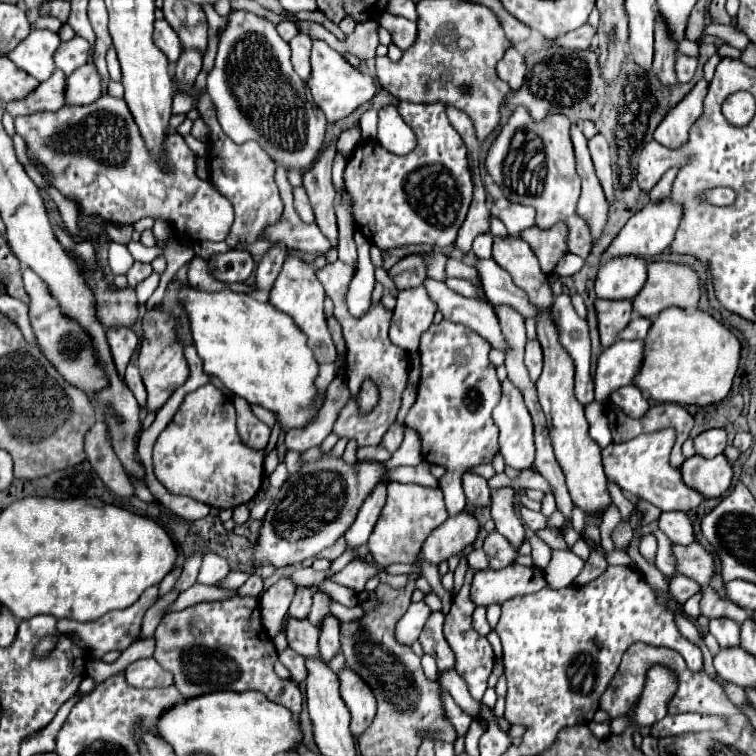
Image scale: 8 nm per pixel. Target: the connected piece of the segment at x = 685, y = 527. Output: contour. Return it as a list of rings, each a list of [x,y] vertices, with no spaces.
[[[662,512],[658,526],[676,544],[686,546],[688,542],[694,542],[694,530],[684,512]]]

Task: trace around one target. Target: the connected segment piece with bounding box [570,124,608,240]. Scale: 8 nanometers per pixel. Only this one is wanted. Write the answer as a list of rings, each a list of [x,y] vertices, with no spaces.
[[[572,124],[570,130],[572,136],[572,144],[574,144],[574,154],[576,154],[576,170],[578,176],[582,178],[582,196],[578,202],[578,214],[588,222],[594,240],[602,234],[602,228],[606,224],[606,216],[608,216],[608,202],[604,198],[602,186],[596,178],[596,172],[592,170],[592,158],[586,146],[586,138],[582,134],[582,130]]]

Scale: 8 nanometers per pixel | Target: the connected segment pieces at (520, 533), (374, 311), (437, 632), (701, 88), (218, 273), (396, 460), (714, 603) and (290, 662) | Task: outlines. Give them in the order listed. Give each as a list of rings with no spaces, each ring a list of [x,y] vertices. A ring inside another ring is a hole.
[[[500,488],[492,490],[492,520],[496,522],[496,530],[518,550],[526,536],[524,536],[524,524],[520,516],[514,512],[514,490],[512,488]]]
[[[340,260],[316,270],[318,280],[320,280],[326,296],[330,296],[334,302],[334,318],[342,326],[344,340],[346,340],[346,354],[348,354],[346,356],[346,382],[348,382],[348,390],[350,390],[352,398],[342,408],[342,412],[334,424],[334,432],[338,436],[354,438],[358,442],[358,446],[372,446],[372,444],[380,444],[388,426],[396,418],[396,412],[400,408],[400,396],[402,396],[402,390],[406,388],[406,382],[408,382],[410,362],[408,362],[408,356],[398,346],[394,346],[388,338],[388,326],[390,326],[392,312],[388,312],[388,308],[384,308],[384,304],[370,306],[368,314],[364,314],[360,318],[356,318],[348,312],[346,292],[348,292],[348,282],[352,280],[354,272],[356,272],[354,266],[344,266],[344,262],[340,262]],[[364,378],[370,378],[380,392],[376,408],[368,414],[362,414],[358,410],[358,402],[356,402],[356,396],[362,388]]]
[[[432,612],[428,616],[428,622],[424,624],[424,630],[418,638],[418,642],[422,644],[424,654],[430,654],[436,664],[438,670],[446,670],[446,668],[454,668],[454,654],[448,646],[448,642],[444,642],[444,634],[442,634],[442,624],[444,624],[444,614]]]
[[[702,78],[694,88],[664,116],[654,132],[654,140],[666,148],[678,148],[688,140],[690,126],[702,114],[702,100],[708,92],[708,82]]]
[[[226,252],[210,260],[210,272],[224,282],[244,282],[256,268],[256,260],[250,252]]]
[[[406,428],[406,436],[402,446],[394,452],[394,456],[384,464],[386,468],[394,468],[394,466],[418,466],[422,462],[422,454],[420,454],[420,438],[418,434],[414,434],[414,430]]]
[[[706,588],[702,594],[702,602],[700,602],[702,614],[706,618],[730,618],[736,624],[742,624],[748,618],[748,612],[736,604],[732,604],[730,600],[720,598],[712,588]]]
[[[286,648],[284,652],[278,654],[278,660],[292,672],[292,680],[294,682],[302,682],[306,678],[306,666],[304,666],[304,658],[300,654],[296,654],[292,648]]]

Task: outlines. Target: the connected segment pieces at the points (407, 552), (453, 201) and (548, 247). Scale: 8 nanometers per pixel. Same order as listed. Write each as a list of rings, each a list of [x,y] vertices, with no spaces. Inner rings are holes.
[[[388,482],[386,490],[388,490],[386,504],[384,504],[380,518],[366,544],[368,552],[370,552],[372,560],[382,568],[396,564],[396,562],[416,564],[416,558],[418,558],[420,548],[422,548],[424,540],[428,538],[428,534],[448,518],[440,488],[432,490],[432,488],[416,486],[416,484]]]
[[[400,102],[402,118],[416,130],[418,146],[406,156],[384,150],[378,142],[360,142],[344,170],[344,182],[354,200],[358,230],[382,252],[408,244],[452,246],[472,200],[472,180],[466,146],[448,122],[442,102]]]
[[[558,222],[556,226],[552,226],[548,230],[540,230],[538,226],[530,226],[518,238],[526,240],[530,244],[536,258],[540,260],[542,270],[546,274],[552,274],[552,270],[556,268],[560,258],[564,258],[568,254],[566,236],[568,236],[568,228]]]

